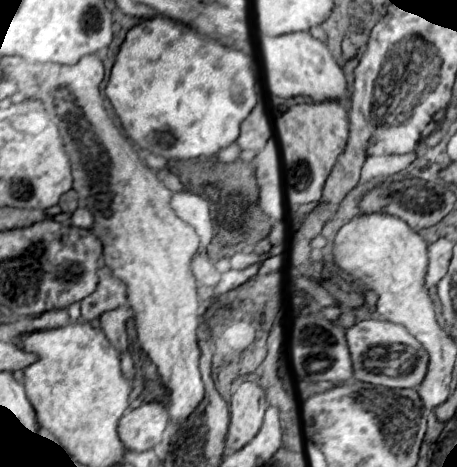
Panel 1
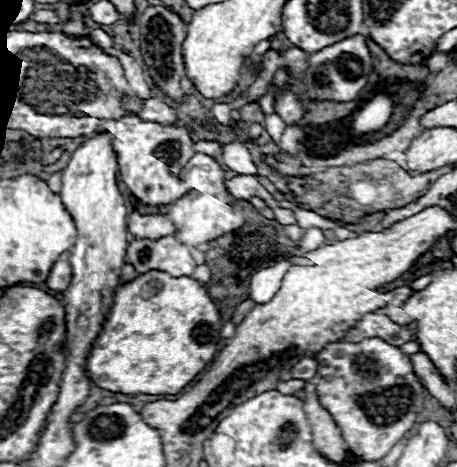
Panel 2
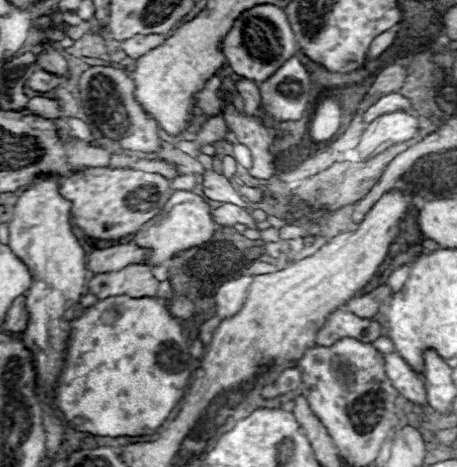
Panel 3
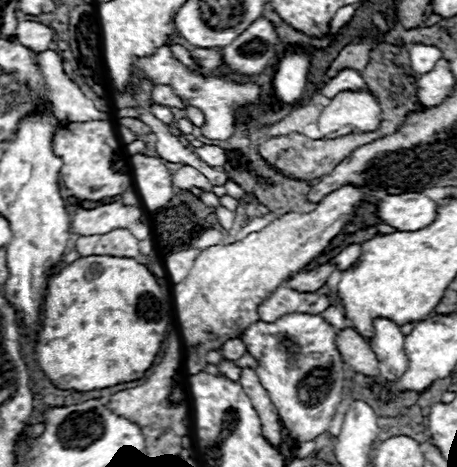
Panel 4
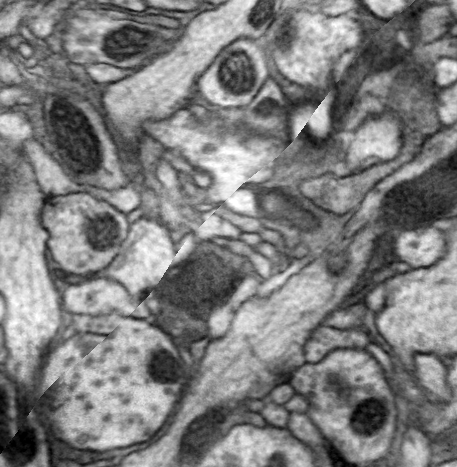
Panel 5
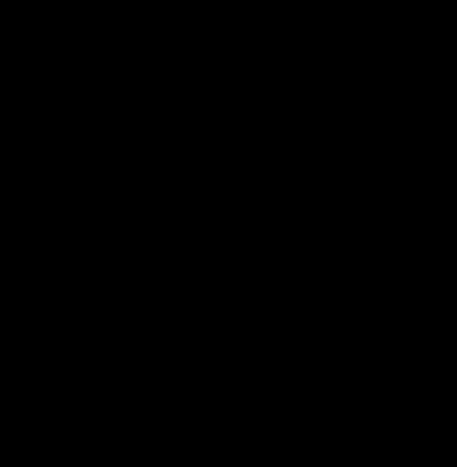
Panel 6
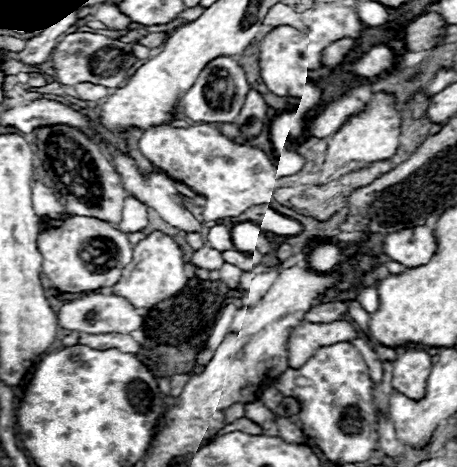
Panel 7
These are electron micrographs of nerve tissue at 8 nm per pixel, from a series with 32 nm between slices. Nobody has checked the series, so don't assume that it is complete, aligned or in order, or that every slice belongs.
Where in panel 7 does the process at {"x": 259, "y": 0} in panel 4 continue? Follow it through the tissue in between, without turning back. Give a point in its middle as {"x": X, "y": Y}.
{"x": 219, "y": 94}

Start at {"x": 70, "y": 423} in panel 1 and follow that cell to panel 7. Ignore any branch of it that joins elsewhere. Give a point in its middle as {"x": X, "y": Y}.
{"x": 429, "y": 306}

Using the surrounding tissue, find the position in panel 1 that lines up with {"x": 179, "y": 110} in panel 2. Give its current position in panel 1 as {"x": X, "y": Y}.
{"x": 339, "y": 200}

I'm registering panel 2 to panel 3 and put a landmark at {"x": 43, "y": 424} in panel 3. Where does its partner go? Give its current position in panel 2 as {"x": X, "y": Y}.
{"x": 65, "y": 379}

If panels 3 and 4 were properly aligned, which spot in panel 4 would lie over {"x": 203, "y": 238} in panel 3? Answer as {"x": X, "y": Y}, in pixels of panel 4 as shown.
{"x": 158, "y": 205}

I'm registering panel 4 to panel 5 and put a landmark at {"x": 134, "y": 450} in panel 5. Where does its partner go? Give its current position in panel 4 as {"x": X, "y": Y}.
{"x": 122, "y": 389}

